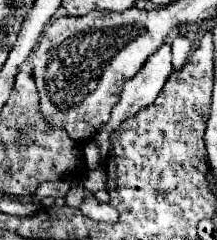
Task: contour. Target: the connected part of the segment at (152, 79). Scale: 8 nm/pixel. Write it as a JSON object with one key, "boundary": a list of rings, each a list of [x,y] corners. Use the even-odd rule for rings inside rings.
{"boundary":[[[163,45],[157,53],[153,53],[153,55],[147,59],[147,65],[143,65],[143,69],[141,69],[135,77],[131,77],[131,81],[127,81],[127,85],[123,87],[123,93],[121,93],[119,103],[117,103],[117,105],[113,107],[113,111],[111,111],[111,119],[109,119],[103,127],[99,127],[99,129],[95,131],[95,135],[89,139],[91,143],[95,143],[95,145],[99,147],[99,155],[101,155],[101,157],[107,157],[107,155],[109,155],[109,151],[111,151],[111,141],[109,141],[109,137],[119,129],[119,125],[121,125],[127,117],[135,117],[135,113],[139,113],[143,107],[151,105],[151,101],[157,99],[157,95],[161,93],[161,89],[163,89],[167,77],[171,75],[171,71],[173,71],[173,67],[171,67],[171,47],[169,47],[169,45]]]}

